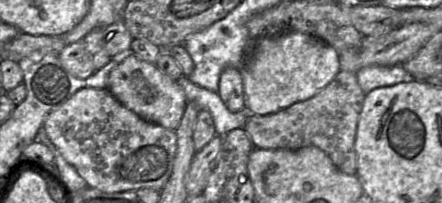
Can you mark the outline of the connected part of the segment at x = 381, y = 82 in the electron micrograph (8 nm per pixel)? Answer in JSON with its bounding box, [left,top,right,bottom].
[356,65,414,94]

